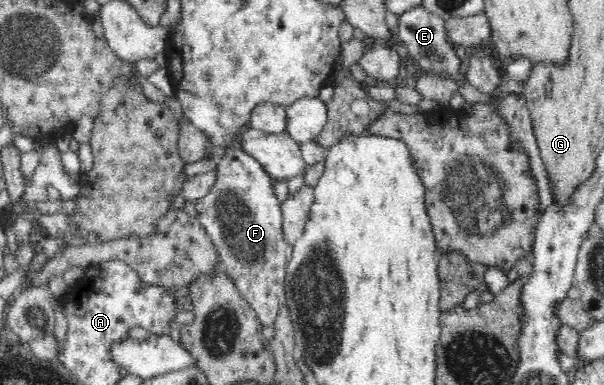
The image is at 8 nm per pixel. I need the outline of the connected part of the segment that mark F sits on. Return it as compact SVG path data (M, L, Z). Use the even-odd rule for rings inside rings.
M228 149L225 157L215 169L216 181L213 188L196 203L196 218L211 238L220 269L227 272L233 283L256 311L259 321L267 327L273 326L281 305L285 304L285 271L287 265L287 243L281 229L281 202L275 195L274 178L267 174L265 168L253 156L243 149Z

